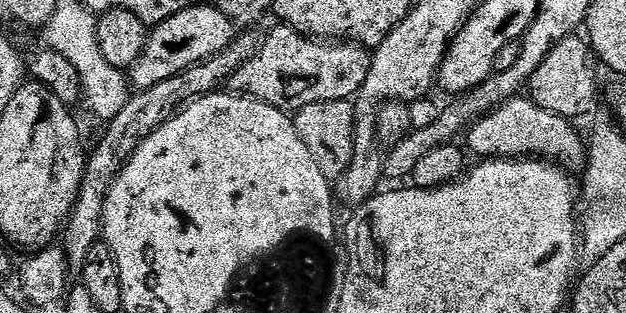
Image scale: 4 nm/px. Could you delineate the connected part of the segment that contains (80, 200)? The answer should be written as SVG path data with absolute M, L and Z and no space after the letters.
M247 28L236 33L235 38L221 52L204 62L189 64L177 76L169 76L169 80L161 80L161 84L153 84L153 88L132 93L127 99L125 108L117 112L106 123L106 130L96 144L92 154L88 155L84 163L82 184L77 192L78 196L73 204L72 212L64 227L62 249L67 256L68 263L82 264L86 262L94 246L100 241L102 233L102 213L107 189L115 181L115 175L123 168L124 162L135 153L139 143L148 138L153 131L165 125L170 118L174 118L181 104L190 104L196 98L202 98L216 93L230 78L232 72L245 64L245 60L252 58L261 45L261 34L258 29Z

